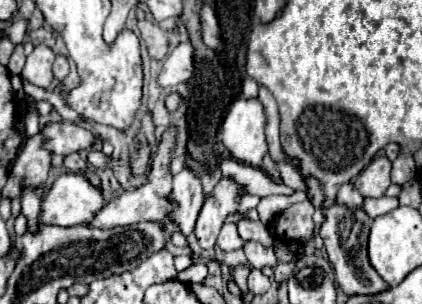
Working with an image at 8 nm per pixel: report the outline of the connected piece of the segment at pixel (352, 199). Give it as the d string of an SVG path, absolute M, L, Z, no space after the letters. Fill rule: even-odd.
M348 182L348 184L344 184L344 186L340 188L340 192L338 192L338 202L352 210L352 208L362 208L364 198L362 198L362 194Z

